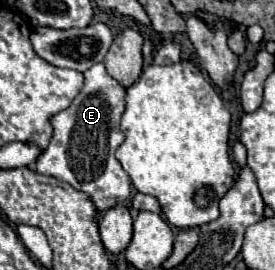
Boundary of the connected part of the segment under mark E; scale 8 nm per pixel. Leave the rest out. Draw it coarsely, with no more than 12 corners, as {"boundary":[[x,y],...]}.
{"boundary":[[104,63],[52,117],[38,173],[88,193],[98,211],[130,199],[114,157],[126,89]]}

